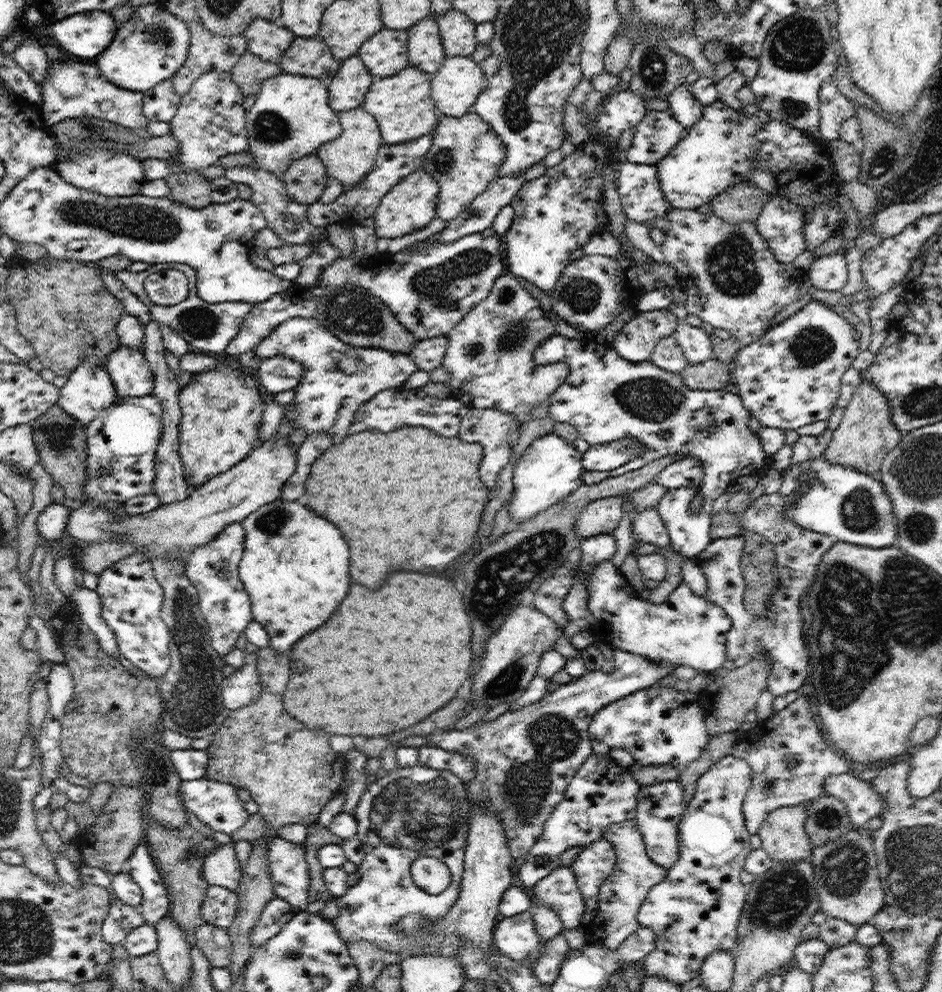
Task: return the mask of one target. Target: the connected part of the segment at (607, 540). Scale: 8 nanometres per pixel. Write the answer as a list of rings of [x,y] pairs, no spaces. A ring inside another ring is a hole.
[[[612,533],[597,534],[582,539],[579,548],[582,550],[579,574],[589,576],[589,572],[593,572],[601,562],[611,560],[616,552],[616,540]]]

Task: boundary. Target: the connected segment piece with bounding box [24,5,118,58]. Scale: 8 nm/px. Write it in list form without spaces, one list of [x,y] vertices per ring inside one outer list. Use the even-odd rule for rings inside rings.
[[[35,5],[26,8],[24,12],[25,22],[39,23],[43,20],[48,20],[49,24],[45,27],[50,28],[50,32],[52,32],[54,40],[58,42],[58,46],[62,46],[66,52],[70,52],[74,56],[82,56],[82,58],[96,58],[100,53],[104,52],[114,40],[118,27],[114,17],[102,9],[92,9],[84,13],[73,14],[62,20],[53,20],[40,14]]]

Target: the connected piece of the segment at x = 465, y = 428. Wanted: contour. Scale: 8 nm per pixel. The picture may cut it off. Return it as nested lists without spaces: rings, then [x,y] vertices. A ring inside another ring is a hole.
[[[470,408],[460,421],[460,438],[464,442],[476,442],[484,448],[484,458],[480,466],[480,478],[482,482],[492,488],[496,488],[498,474],[510,462],[512,457],[512,447],[517,444],[520,436],[520,422],[515,419],[513,414],[498,410],[497,408]]]

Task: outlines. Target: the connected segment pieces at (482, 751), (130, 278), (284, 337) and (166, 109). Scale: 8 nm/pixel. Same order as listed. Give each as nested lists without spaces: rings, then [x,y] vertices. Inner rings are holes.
[[[614,648],[612,661],[615,669],[612,674],[602,671],[586,671],[582,676],[569,683],[555,687],[549,695],[544,695],[538,702],[523,706],[518,710],[506,711],[492,722],[473,724],[464,730],[452,730],[437,736],[428,736],[430,746],[470,755],[476,761],[476,774],[467,782],[469,803],[480,803],[486,811],[497,813],[507,838],[510,857],[524,859],[528,851],[536,844],[543,833],[544,825],[556,806],[564,799],[570,781],[593,754],[588,727],[595,714],[607,704],[616,702],[636,690],[648,688],[658,682],[667,682],[668,676],[677,667],[657,660],[648,660],[640,654]]]
[[[158,263],[151,265],[142,273],[132,273],[128,270],[116,271],[116,277],[128,287],[138,298],[141,298],[143,304],[148,308],[151,319],[156,323],[167,324],[172,330],[175,330],[190,345],[189,352],[222,352],[228,343],[238,334],[241,324],[248,317],[252,304],[249,302],[226,301],[217,304],[210,304],[197,295],[197,286],[195,283],[195,271],[183,263]],[[174,268],[180,270],[188,278],[189,295],[186,300],[179,302],[175,306],[161,306],[153,304],[147,292],[143,289],[143,283],[146,278],[154,272],[160,270],[169,270]]]
[[[316,318],[286,320],[272,330],[254,351],[264,360],[281,355],[304,364],[304,376],[293,389],[295,416],[292,426],[304,430],[306,434],[325,432],[334,438],[334,442],[348,436],[348,428],[362,402],[368,402],[384,390],[403,386],[418,370],[408,353],[349,345],[324,328]]]
[[[171,79],[143,93],[143,113],[149,121],[170,122],[181,103]]]

